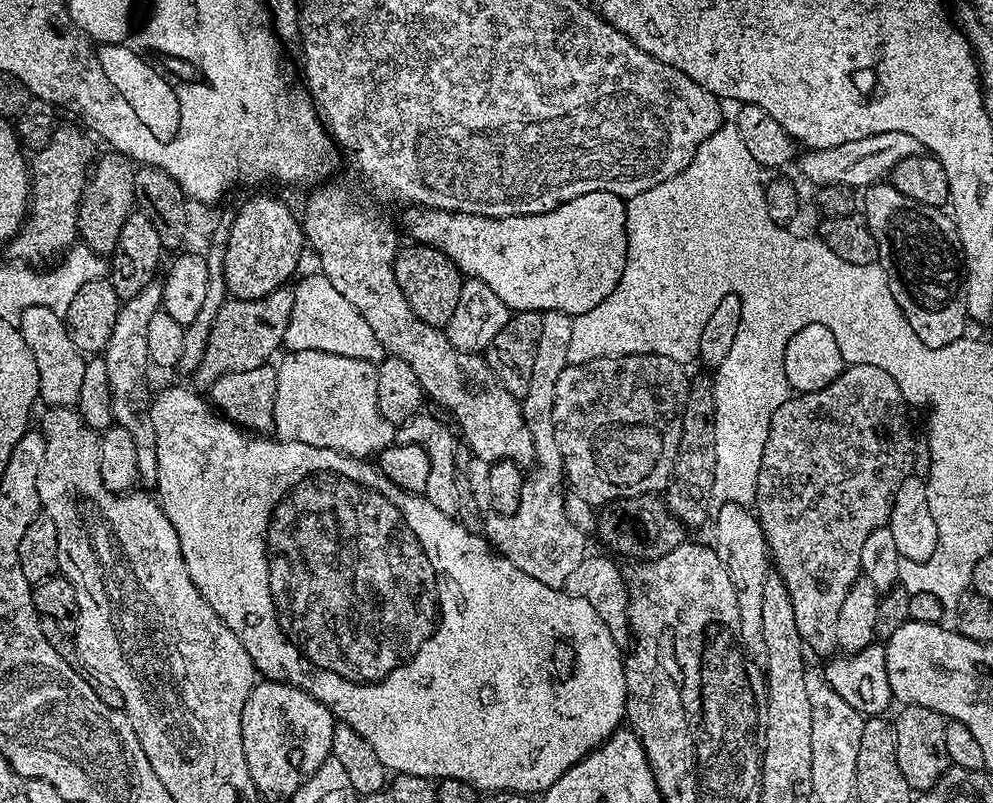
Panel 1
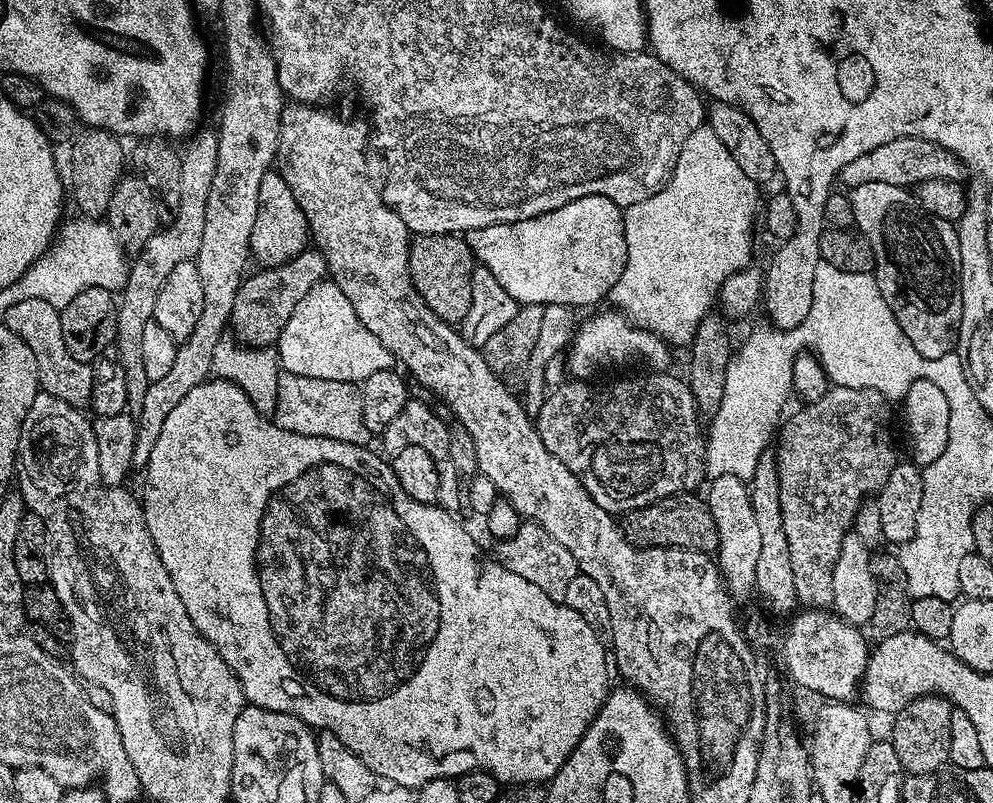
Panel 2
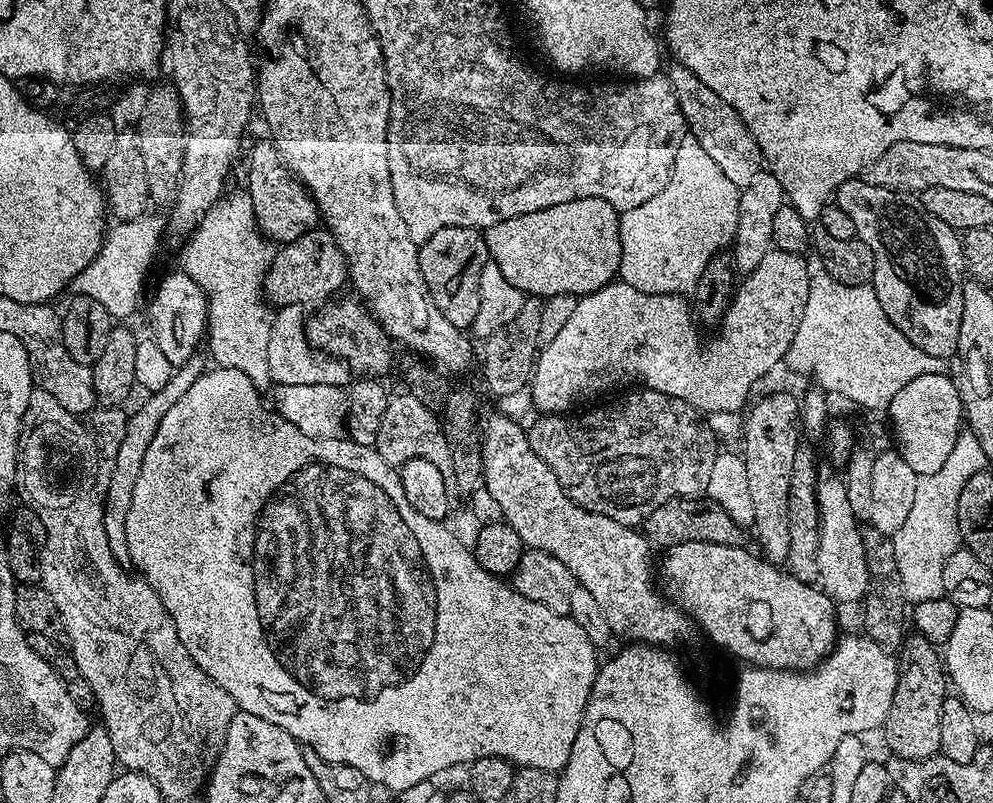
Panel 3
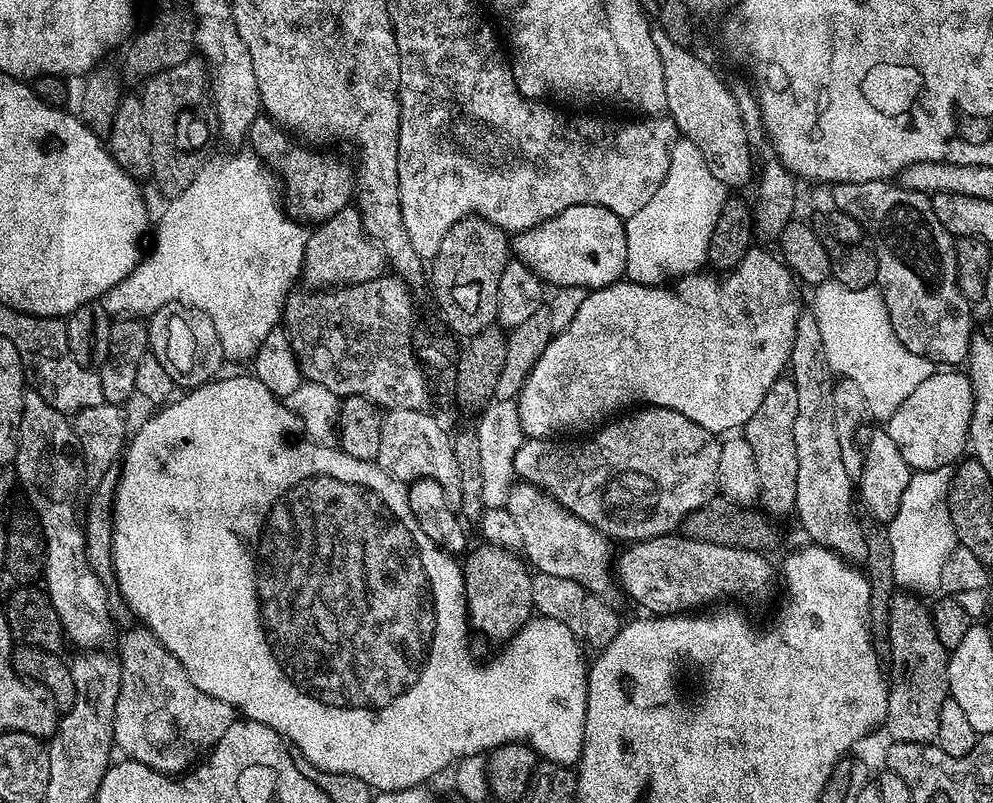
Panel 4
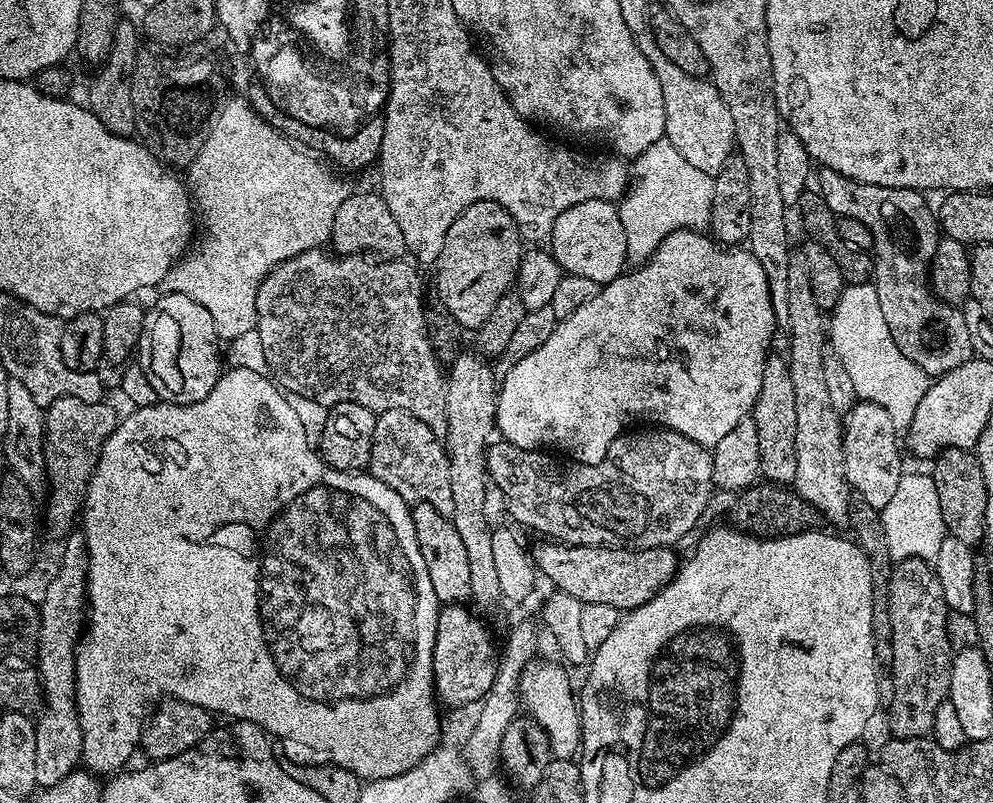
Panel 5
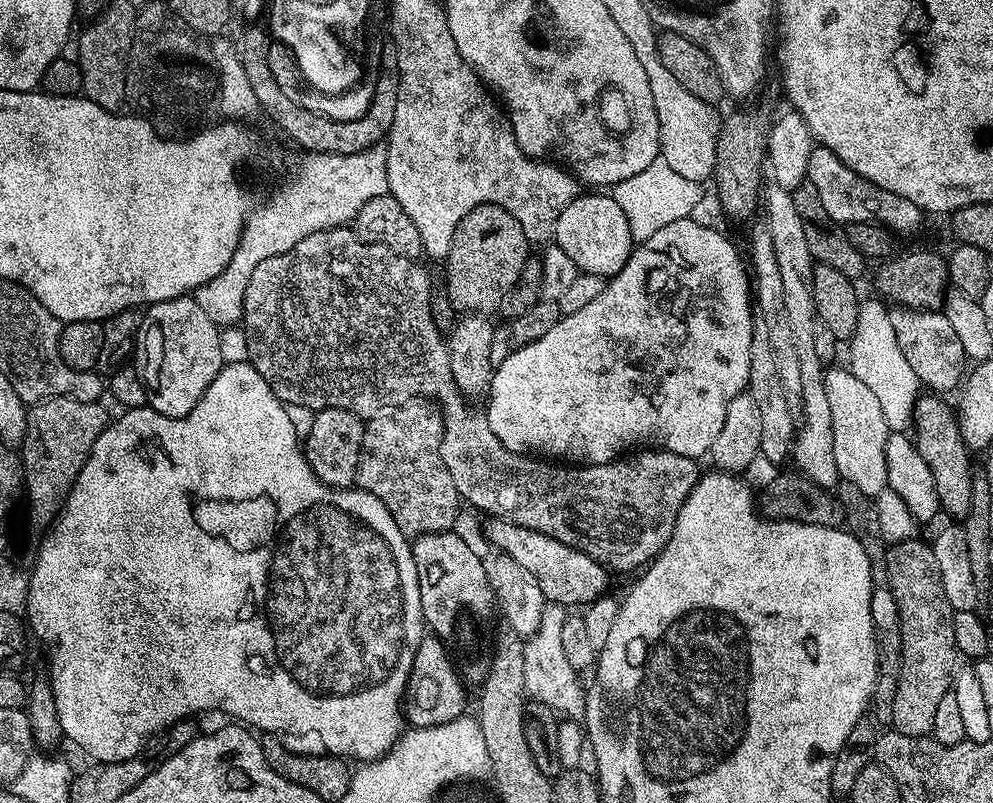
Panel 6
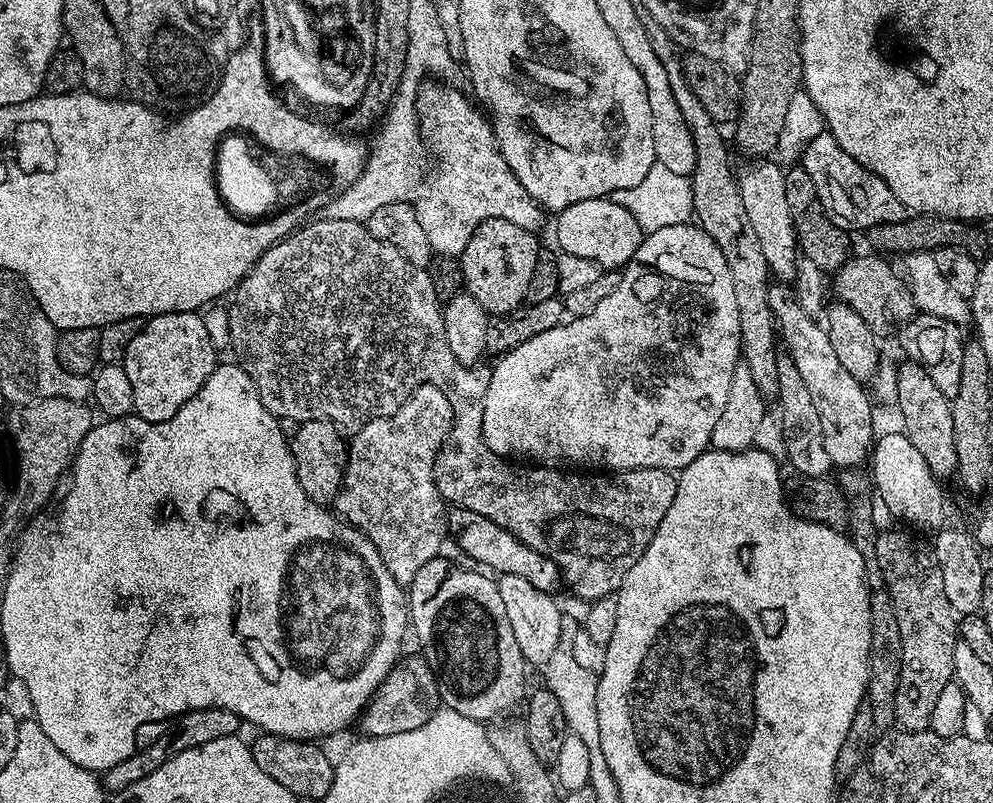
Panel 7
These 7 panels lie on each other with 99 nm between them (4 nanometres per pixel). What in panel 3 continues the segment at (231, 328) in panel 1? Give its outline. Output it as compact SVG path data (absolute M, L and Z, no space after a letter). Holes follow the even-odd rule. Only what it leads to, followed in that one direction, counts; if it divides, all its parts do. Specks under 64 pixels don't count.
M313 230L302 238L283 245L275 253L270 275L266 280L266 296L273 305L276 303L276 306L301 302L308 306L320 306L331 301L335 297L332 295L346 284L347 280L348 260L336 245L336 240L327 231Z

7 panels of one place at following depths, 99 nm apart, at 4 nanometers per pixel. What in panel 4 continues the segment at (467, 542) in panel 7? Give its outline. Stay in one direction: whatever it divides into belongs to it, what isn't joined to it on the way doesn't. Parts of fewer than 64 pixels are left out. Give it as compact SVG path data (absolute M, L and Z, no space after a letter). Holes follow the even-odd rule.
M669 534L666 536L655 536L654 538L650 538L649 540L637 540L635 542L629 543L627 545L627 547L625 547L625 548L628 548L628 549L626 549L625 552L622 553L621 556L617 558L617 560L616 560L616 557L614 560L615 579L616 579L616 576L618 579L620 579L620 584L622 587L624 587L625 594L628 595L629 598L632 599L634 603L641 604L641 606L644 607L646 611L648 611L645 613L655 614L656 616L671 616L673 614L688 614L688 613L691 613L693 610L703 609L705 606L708 606L708 605L703 606L703 604L708 604L711 602L711 600L718 599L720 595L724 595L724 596L760 596L763 594L764 591L767 590L768 583L770 583L772 580L772 568L770 565L768 565L767 559L769 557L767 555L765 555L765 553L763 553L763 552L751 552L750 550L738 550L737 548L731 548L730 546L718 546L714 542L702 542L701 540L691 540L689 536L686 536L683 534Z

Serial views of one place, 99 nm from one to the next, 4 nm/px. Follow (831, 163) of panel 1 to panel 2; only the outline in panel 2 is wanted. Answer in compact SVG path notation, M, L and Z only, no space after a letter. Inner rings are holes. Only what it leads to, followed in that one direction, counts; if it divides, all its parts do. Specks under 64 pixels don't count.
M903 136L894 138L894 142L874 146L874 150L870 150L868 154L861 154L852 162L846 162L838 180L848 190L862 186L862 182L890 182L890 186L911 189L927 180L963 181L964 176L966 169L963 162L950 150L938 146L938 142L930 142L917 136Z

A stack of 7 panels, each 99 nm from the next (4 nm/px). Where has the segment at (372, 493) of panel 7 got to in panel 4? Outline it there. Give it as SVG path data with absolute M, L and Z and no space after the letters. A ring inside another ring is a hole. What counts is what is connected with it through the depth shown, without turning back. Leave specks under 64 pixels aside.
M393 408L380 424L380 433L375 437L378 442L378 454L375 463L383 472L391 474L395 480L411 482L430 478L437 480L445 492L459 493L461 471L456 466L456 455L452 450L450 432L443 428L430 414L431 411L410 410L409 408Z

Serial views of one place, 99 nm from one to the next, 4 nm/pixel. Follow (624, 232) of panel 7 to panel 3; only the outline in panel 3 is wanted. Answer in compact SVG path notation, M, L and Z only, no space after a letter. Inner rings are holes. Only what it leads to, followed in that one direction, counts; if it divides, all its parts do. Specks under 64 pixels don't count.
M584 198L575 200L574 202L566 202L558 206L550 206L541 212L534 214L524 214L518 218L504 220L500 224L495 224L494 227L487 229L483 233L484 241L488 247L488 254L491 263L498 266L498 270L502 270L505 278L516 287L519 292L531 294L536 298L579 298L588 296L591 292L597 292L599 288L604 288L606 285L613 283L617 279L620 270L620 259L622 258L622 242L620 241L620 216L615 208L604 201L602 198Z

